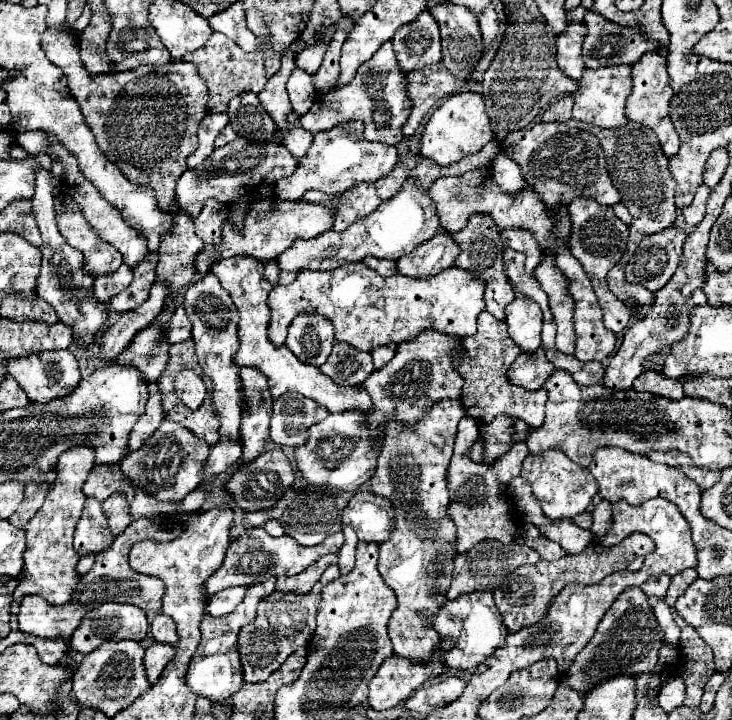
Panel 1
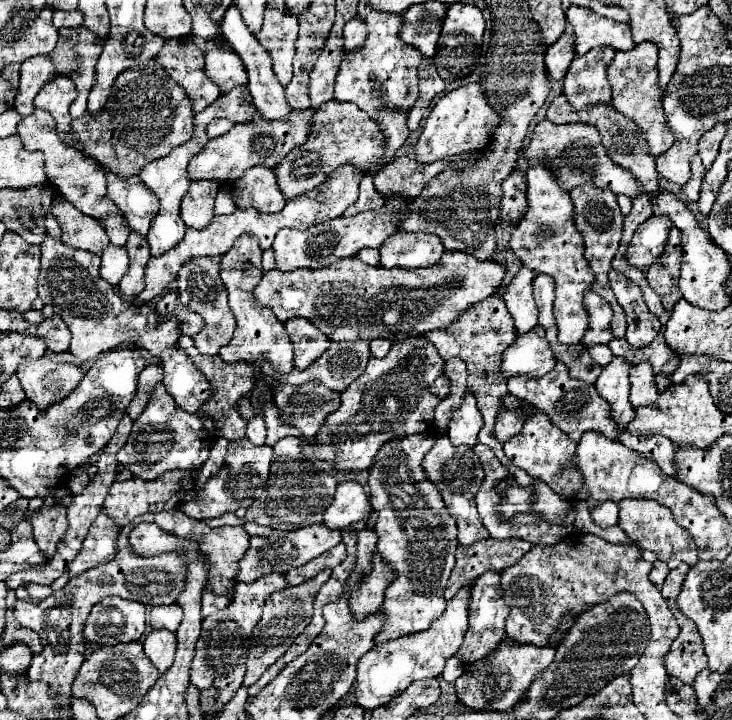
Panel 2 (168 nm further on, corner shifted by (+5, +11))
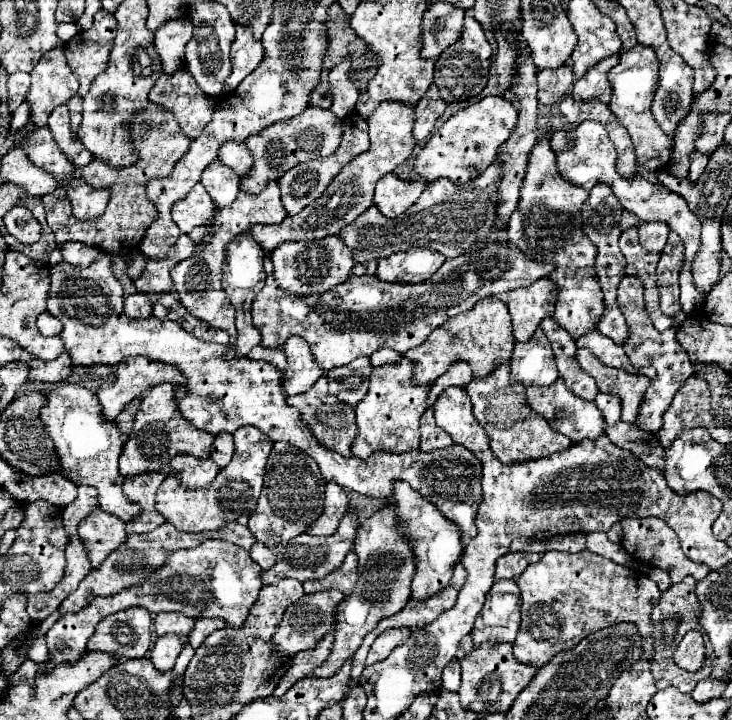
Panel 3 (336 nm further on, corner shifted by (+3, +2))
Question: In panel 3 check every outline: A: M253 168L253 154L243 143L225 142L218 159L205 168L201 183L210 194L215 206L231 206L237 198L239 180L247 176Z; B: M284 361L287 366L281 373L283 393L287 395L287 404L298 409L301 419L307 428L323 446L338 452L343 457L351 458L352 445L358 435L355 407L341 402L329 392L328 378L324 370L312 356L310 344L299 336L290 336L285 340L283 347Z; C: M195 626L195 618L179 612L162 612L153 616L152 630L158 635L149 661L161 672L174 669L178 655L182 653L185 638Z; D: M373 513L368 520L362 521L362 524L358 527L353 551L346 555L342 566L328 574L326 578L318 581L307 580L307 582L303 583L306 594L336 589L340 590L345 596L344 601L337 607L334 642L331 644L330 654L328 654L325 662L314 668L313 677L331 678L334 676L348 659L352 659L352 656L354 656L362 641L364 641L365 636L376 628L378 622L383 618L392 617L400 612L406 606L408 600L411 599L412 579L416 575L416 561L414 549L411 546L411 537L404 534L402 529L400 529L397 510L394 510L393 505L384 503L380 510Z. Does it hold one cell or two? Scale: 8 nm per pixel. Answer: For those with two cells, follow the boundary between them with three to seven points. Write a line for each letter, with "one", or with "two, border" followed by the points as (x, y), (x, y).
A: two, border (218, 159), (229, 167), (240, 177)
B: two, border (324, 375), (308, 391), (287, 397)
C: two, border (158, 637), (167, 633), (176, 633), (184, 638)
D: two, border (353, 550), (357, 557), (357, 579), (353, 589), (346, 597)

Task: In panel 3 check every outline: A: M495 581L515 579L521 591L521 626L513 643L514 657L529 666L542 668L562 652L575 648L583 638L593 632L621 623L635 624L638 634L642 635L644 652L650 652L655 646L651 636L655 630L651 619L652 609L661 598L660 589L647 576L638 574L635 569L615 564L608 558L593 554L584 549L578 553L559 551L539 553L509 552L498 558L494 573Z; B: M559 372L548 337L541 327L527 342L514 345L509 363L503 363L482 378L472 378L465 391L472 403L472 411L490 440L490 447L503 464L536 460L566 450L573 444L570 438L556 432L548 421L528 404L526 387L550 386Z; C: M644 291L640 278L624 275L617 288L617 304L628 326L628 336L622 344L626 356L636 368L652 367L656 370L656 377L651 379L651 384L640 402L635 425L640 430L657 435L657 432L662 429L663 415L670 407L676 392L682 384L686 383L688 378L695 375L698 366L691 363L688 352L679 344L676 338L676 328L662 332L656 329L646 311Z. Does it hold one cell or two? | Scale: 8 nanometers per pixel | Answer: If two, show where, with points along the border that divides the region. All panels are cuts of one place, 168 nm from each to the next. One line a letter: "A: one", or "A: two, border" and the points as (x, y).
A: two, border (542, 555), (537, 561), (531, 563), (516, 579)
B: two, border (510, 363), (509, 377), (525, 387)
C: one

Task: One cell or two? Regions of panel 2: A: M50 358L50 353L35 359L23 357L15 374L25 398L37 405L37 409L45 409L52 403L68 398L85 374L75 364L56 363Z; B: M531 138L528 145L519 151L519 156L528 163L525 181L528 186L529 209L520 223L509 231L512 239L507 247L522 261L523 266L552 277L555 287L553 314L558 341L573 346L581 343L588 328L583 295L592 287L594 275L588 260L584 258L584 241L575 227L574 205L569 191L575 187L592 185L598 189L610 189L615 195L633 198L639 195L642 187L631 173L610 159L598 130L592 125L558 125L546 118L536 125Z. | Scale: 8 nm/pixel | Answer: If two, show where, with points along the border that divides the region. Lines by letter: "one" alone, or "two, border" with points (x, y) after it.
A: one
B: two, border (528, 166), (542, 163), (552, 174), (556, 182), (568, 192)

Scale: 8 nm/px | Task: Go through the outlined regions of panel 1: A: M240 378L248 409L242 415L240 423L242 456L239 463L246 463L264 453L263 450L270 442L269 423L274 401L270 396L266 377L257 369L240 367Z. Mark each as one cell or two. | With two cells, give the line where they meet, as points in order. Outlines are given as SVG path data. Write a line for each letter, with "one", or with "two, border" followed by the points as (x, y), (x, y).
A: one

